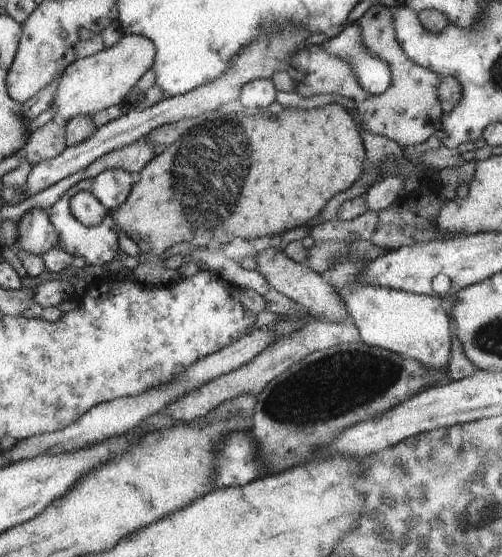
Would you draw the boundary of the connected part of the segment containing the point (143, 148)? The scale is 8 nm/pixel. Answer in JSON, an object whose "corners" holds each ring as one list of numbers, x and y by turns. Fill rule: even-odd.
{"corners":[[144,137,144,139,130,145,101,155,96,161,84,168,84,175,90,179,107,169,120,168,130,173,134,187,140,182,141,169,156,155,154,153,155,147]]}

